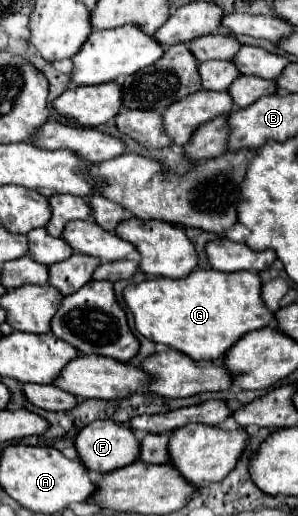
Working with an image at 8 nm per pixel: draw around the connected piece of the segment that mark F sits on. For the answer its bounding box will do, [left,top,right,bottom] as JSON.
[75,419,141,473]

